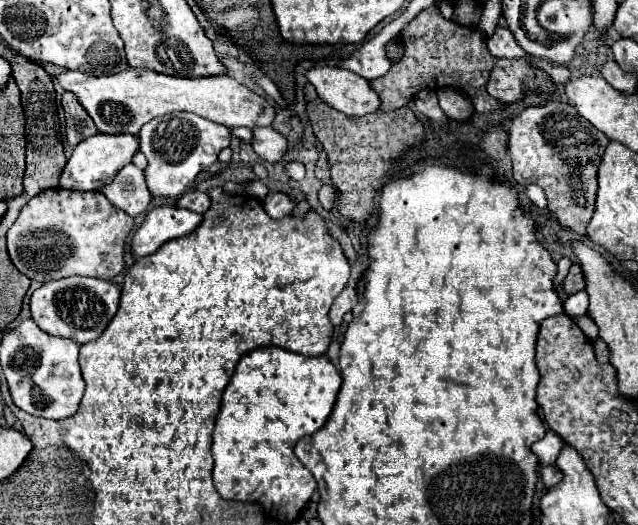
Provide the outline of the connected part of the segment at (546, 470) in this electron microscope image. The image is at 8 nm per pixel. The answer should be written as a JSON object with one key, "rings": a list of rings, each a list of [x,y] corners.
{"rings":[[[555,464],[541,466],[541,480],[545,482],[547,488],[553,488],[553,486],[557,486],[563,480],[563,474],[561,474],[561,470]]]}

